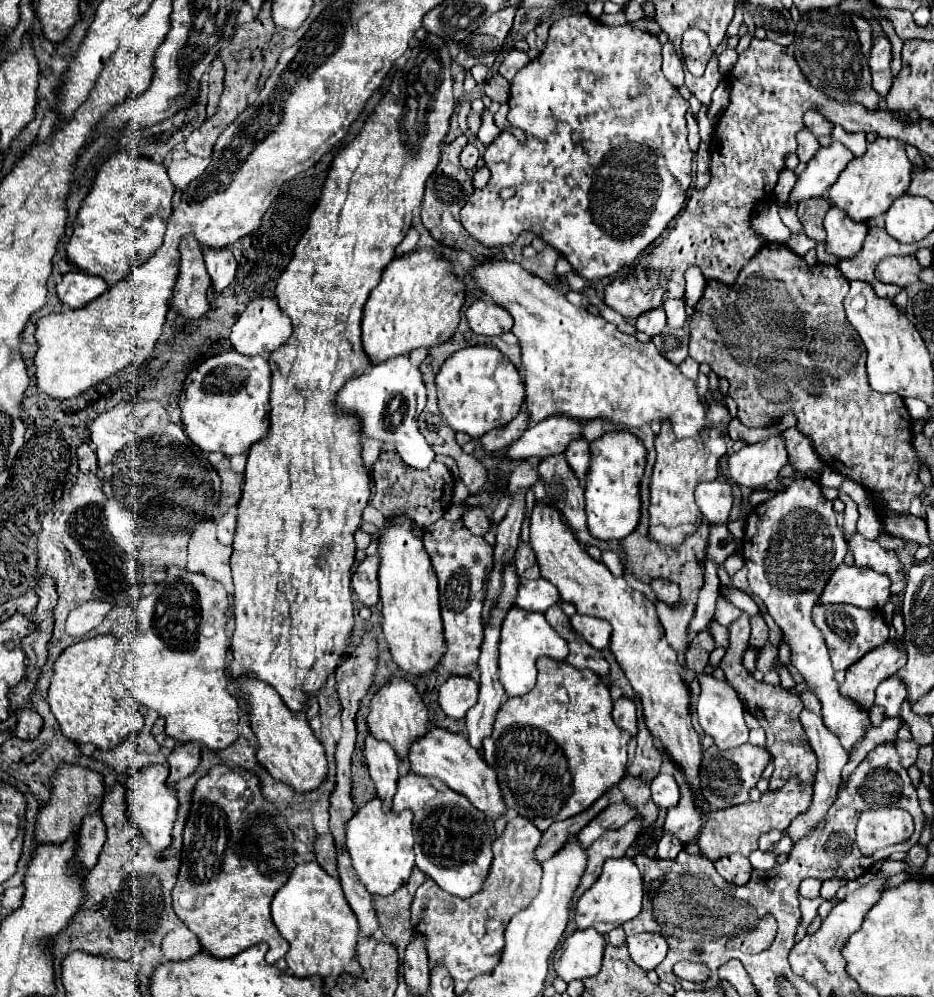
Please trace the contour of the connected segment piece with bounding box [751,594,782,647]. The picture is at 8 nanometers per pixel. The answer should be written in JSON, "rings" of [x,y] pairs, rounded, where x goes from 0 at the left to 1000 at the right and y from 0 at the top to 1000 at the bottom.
{"rings":[[[805,596],[804,599],[812,607],[813,612],[814,612],[819,624],[820,624],[821,628],[823,629],[823,643],[824,643],[824,645],[830,649],[834,649],[834,646],[835,646],[835,643],[837,640],[836,632],[831,627],[828,620],[823,617],[817,603],[815,603],[815,601],[813,601],[813,599],[810,599],[810,597]]]}

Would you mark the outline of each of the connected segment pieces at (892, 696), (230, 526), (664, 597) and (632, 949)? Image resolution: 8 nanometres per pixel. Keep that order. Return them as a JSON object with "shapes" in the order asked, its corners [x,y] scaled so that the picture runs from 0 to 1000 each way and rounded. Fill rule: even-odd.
{"shapes":[[[[952,679],[948,681],[941,689],[939,689],[939,697],[937,697],[937,707],[948,711],[948,719],[960,719],[967,701],[971,699],[971,693],[967,689],[967,685],[960,679]]],[[[243,515],[232,523],[232,539],[239,547],[249,545],[249,533],[252,533],[252,517]]],[[[703,581],[703,583],[699,583],[697,589],[699,589],[699,595],[701,595],[701,599],[703,599],[706,603],[710,603],[710,605],[714,605],[714,607],[721,607],[721,605],[727,603],[727,591],[725,591],[725,587]]],[[[686,936],[671,940],[671,950],[678,966],[688,974],[701,972],[714,958],[714,944],[706,936]]]]}

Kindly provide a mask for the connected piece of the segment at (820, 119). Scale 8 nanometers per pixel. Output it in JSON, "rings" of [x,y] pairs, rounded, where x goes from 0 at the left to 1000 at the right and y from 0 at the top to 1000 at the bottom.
{"rings":[[[864,111],[862,117],[860,117],[860,121],[862,121],[862,127],[864,127],[873,137],[890,135],[892,123],[890,123],[883,115],[879,115],[879,113],[875,113],[875,111]]]}

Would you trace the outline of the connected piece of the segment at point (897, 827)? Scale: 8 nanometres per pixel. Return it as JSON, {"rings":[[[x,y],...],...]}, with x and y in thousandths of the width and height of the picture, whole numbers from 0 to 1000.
{"rings":[[[967,811],[926,813],[918,825],[918,848],[926,860],[941,852],[963,848],[978,836],[978,821]]]}

